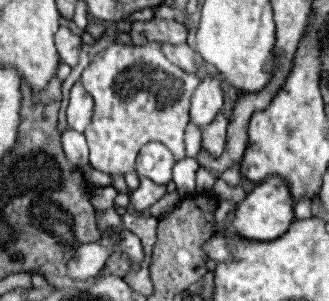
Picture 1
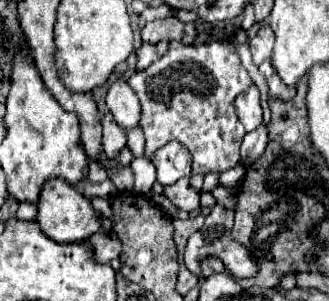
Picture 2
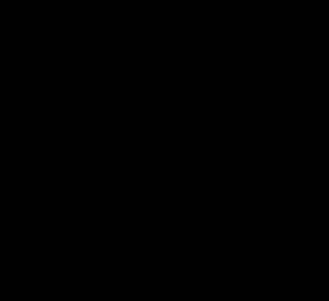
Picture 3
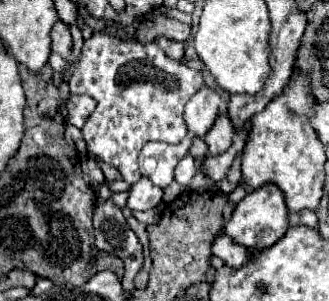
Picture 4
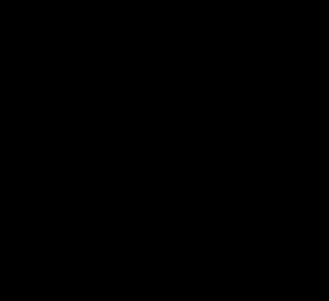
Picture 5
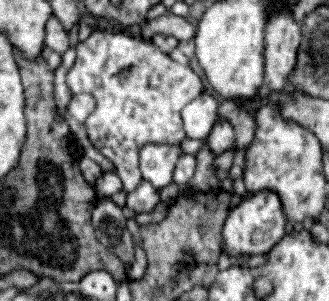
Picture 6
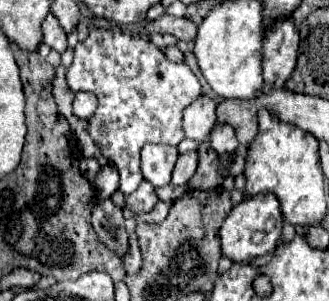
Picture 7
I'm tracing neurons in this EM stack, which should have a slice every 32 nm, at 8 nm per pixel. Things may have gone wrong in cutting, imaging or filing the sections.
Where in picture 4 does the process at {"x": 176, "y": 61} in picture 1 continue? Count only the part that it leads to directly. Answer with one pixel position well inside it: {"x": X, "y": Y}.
{"x": 176, "y": 50}

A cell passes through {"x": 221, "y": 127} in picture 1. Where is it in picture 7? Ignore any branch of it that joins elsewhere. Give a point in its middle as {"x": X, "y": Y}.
{"x": 223, "y": 139}

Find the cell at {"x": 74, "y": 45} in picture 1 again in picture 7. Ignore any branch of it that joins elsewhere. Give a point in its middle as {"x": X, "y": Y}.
{"x": 54, "y": 36}

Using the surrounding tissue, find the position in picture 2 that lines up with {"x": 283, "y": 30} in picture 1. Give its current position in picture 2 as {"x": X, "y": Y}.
{"x": 45, "y": 30}

